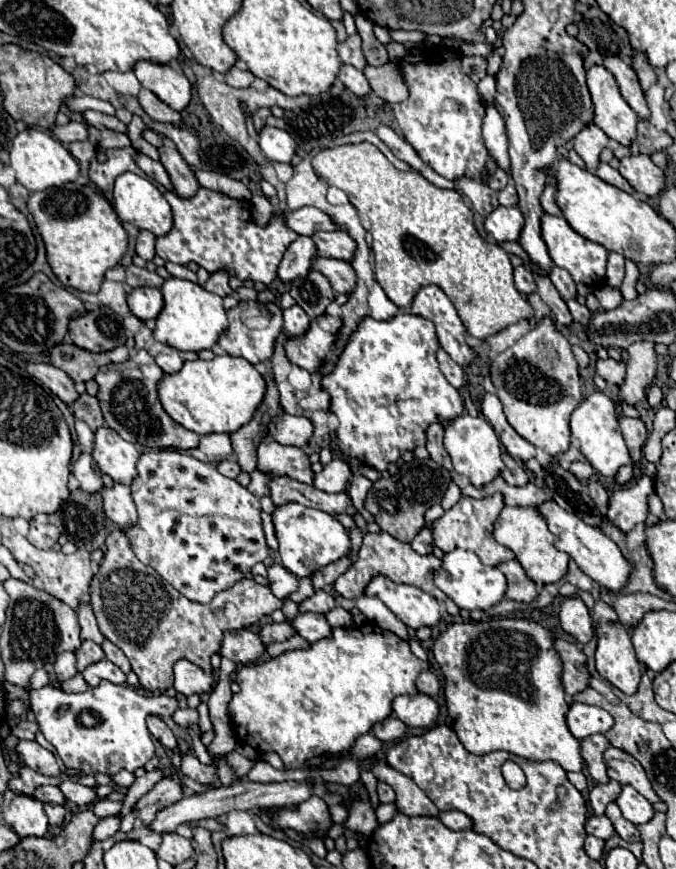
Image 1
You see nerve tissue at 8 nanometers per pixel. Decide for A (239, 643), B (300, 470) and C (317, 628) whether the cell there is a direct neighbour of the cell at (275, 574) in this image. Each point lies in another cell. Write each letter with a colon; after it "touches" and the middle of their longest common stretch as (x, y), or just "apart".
A: apart
B: apart
C: apart

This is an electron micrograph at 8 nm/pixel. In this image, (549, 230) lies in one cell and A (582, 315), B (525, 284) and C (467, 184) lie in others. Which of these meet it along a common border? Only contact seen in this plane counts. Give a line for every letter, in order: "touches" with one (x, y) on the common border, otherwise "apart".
A: apart
B: apart
C: apart

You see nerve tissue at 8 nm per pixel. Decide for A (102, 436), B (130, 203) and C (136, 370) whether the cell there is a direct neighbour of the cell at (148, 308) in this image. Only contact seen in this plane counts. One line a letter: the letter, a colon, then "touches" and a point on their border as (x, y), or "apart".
A: apart
B: apart
C: apart

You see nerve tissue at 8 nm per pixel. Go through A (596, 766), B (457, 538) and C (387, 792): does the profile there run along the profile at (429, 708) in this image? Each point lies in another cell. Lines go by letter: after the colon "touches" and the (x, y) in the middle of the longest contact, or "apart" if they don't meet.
A: apart
B: apart
C: apart

